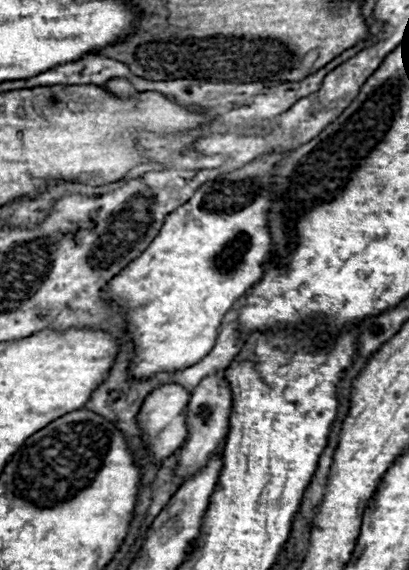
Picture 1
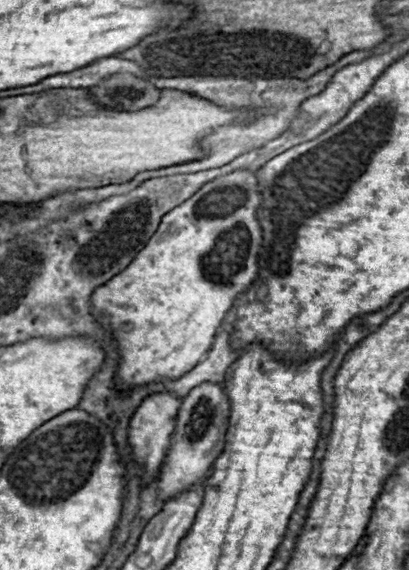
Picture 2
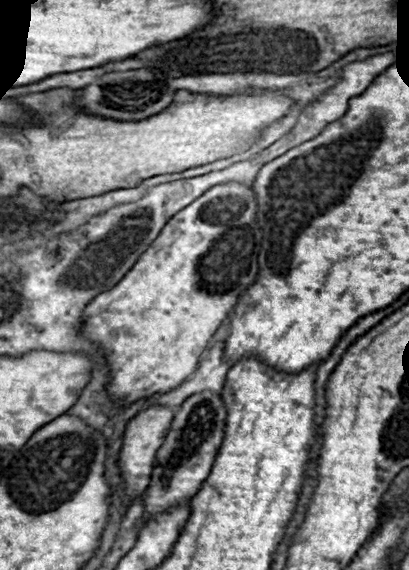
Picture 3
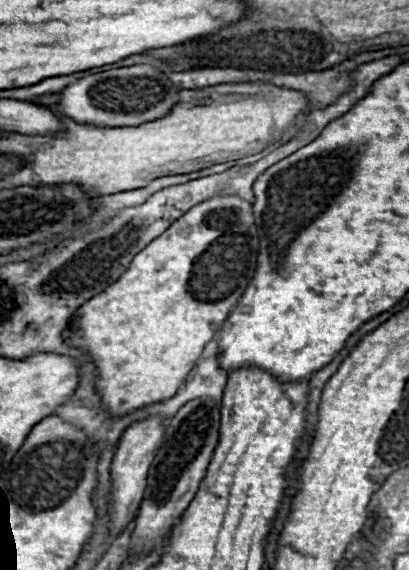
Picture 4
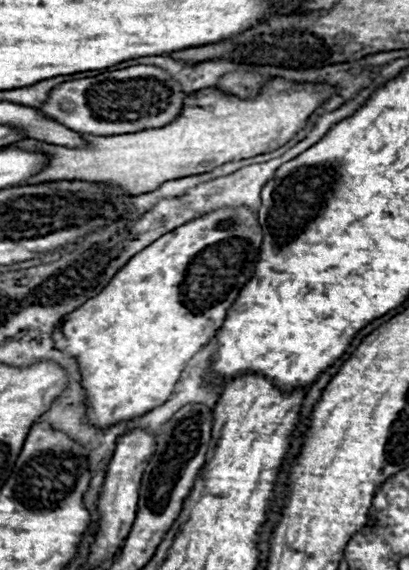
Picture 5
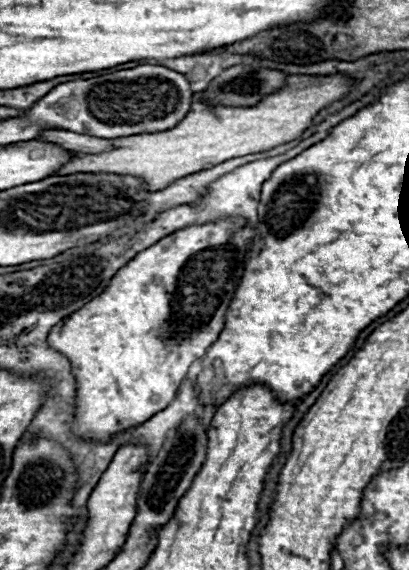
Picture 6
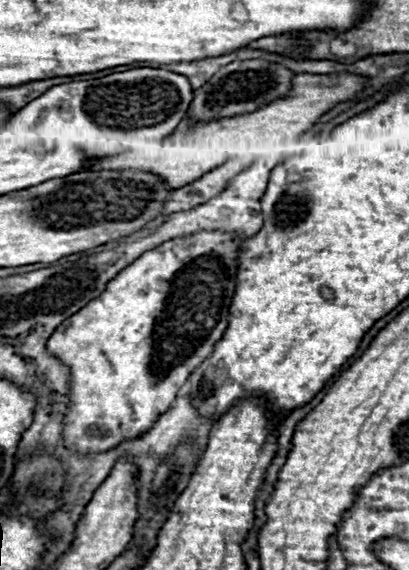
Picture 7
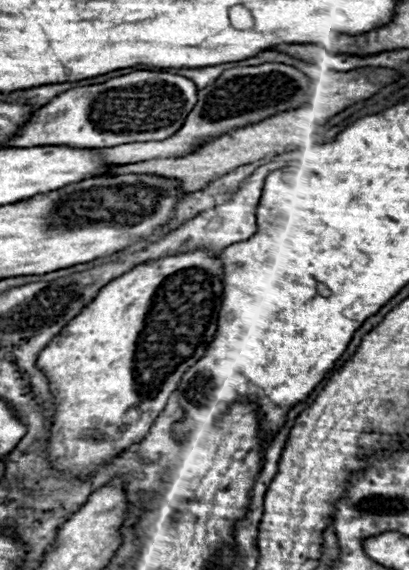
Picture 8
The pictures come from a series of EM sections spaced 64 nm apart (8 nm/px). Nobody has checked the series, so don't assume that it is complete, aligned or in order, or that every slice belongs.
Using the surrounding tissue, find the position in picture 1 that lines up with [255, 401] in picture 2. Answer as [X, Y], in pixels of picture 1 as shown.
[253, 401]

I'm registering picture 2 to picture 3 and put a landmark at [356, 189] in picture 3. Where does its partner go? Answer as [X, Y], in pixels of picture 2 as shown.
[355, 191]

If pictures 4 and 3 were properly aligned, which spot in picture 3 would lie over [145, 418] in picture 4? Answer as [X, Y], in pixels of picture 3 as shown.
[144, 417]

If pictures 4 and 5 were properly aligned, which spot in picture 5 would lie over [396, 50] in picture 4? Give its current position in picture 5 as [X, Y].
[398, 51]

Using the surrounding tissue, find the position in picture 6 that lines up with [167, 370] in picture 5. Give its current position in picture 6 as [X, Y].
[171, 373]

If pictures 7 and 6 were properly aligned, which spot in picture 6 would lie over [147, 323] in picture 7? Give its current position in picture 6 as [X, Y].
[143, 323]

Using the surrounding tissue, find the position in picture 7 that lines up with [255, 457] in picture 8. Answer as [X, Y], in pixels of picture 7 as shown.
[254, 466]

